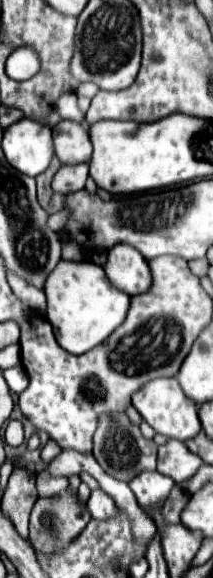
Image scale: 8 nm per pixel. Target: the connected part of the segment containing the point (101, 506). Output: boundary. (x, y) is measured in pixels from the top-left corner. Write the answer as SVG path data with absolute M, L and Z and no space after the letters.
M101 489L91 491L91 497L89 497L89 501L87 501L87 509L89 509L91 517L97 519L97 521L111 519L111 517L115 517L117 511L119 511L117 505L113 505L113 499L111 499L105 491L101 491Z

